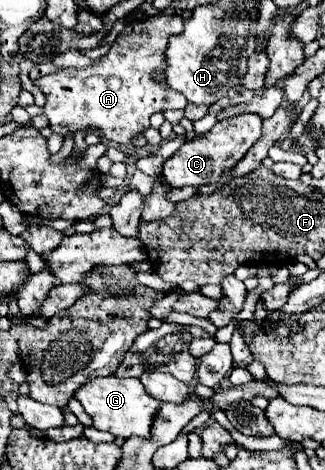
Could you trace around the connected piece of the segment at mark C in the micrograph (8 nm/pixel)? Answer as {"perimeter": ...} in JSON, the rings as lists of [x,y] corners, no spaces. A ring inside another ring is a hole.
{"perimeter":[[[243,113],[239,117],[231,117],[227,121],[215,123],[215,127],[205,133],[197,135],[191,143],[185,143],[171,159],[165,161],[161,177],[169,187],[201,187],[201,185],[211,185],[221,179],[221,175],[229,169],[233,169],[245,153],[253,147],[253,143],[261,137],[261,117]]]}

